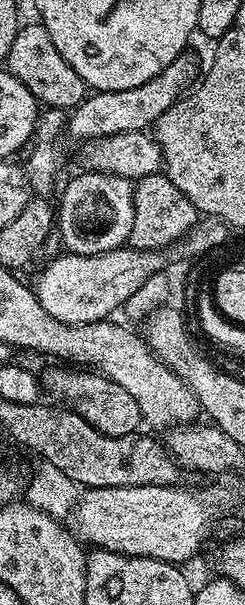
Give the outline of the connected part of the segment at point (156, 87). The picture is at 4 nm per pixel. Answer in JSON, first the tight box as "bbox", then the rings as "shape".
{"bbox":[67,33,217,143],"shape":[[[191,33],[180,54],[161,73],[154,75],[154,79],[142,83],[142,87],[105,93],[96,91],[85,96],[82,104],[71,110],[67,118],[67,136],[72,136],[79,143],[87,143],[119,133],[138,133],[155,126],[157,119],[203,79],[210,67],[214,67],[216,42],[217,38],[205,33]]]}

